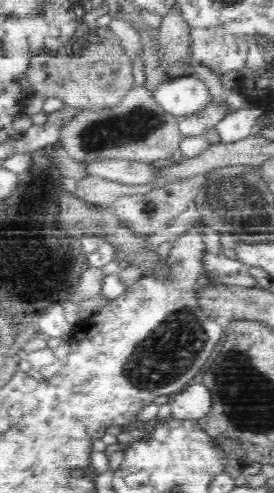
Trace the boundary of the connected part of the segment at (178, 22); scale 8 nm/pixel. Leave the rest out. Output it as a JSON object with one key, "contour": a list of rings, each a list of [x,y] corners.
{"contour":[[[165,16],[157,36],[162,42],[167,76],[172,79],[195,76],[194,67],[200,63],[192,55],[191,26],[183,17]]]}

